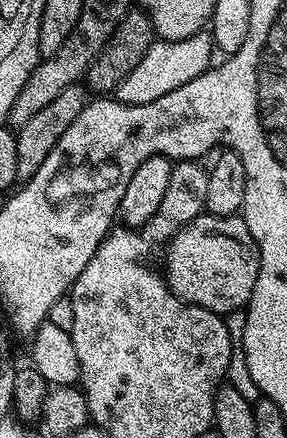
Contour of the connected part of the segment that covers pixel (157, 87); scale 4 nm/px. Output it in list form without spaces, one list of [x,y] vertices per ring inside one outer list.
[[[210,30],[198,31],[195,35],[185,37],[181,41],[159,39],[141,57],[140,63],[121,81],[121,85],[114,91],[114,98],[129,105],[145,105],[149,101],[157,101],[157,97],[165,97],[165,93],[173,93],[181,85],[193,81],[193,77],[201,77],[212,66],[211,58],[217,55],[215,39]]]

